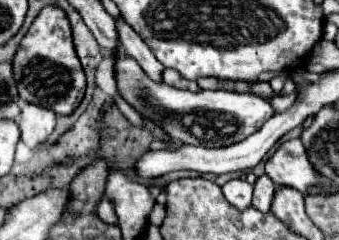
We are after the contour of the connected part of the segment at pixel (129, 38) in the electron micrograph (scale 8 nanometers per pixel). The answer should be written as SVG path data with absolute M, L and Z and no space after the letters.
M122 18L116 20L116 30L118 30L118 40L120 40L124 52L128 52L128 56L136 58L140 62L140 66L144 68L144 72L148 72L148 76L152 76L154 80L162 80L164 66L156 60L156 56L144 44L144 40Z

